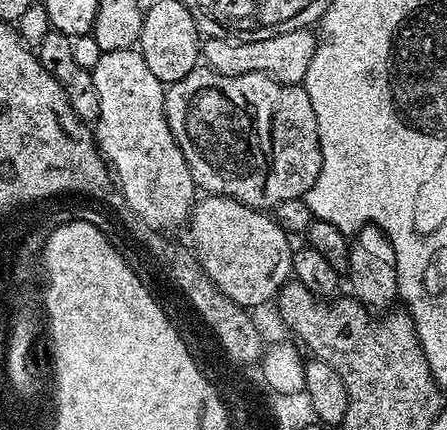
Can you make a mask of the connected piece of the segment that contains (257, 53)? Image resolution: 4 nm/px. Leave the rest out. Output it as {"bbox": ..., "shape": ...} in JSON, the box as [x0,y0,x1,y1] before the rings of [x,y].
{"bbox":[202,29,318,86],"shape":[[[311,29],[282,32],[278,36],[270,36],[270,40],[250,40],[249,42],[234,42],[231,38],[215,36],[203,43],[202,62],[207,69],[215,70],[222,76],[242,76],[243,74],[265,74],[283,86],[299,86],[306,76],[306,68],[310,68],[310,60],[318,45],[318,38]]]}

